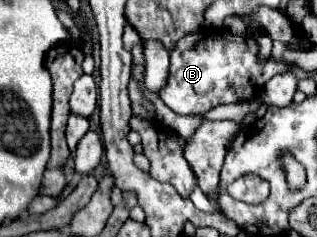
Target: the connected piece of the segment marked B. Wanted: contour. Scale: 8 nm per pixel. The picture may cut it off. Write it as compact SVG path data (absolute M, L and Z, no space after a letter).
M199 31L199 33L189 33L185 35L177 47L171 51L171 77L167 87L161 91L163 103L173 109L179 115L189 115L189 113L207 113L209 109L221 105L221 103L241 103L241 101L251 101L259 95L267 79L277 75L279 71L285 71L289 65L277 63L269 59L267 63L259 63L257 59L257 43L251 37L241 37L233 35L229 31Z

